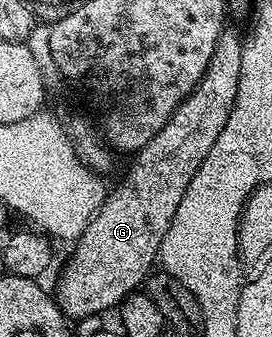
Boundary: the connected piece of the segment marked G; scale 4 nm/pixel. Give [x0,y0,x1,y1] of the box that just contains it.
[54,28,244,319]

